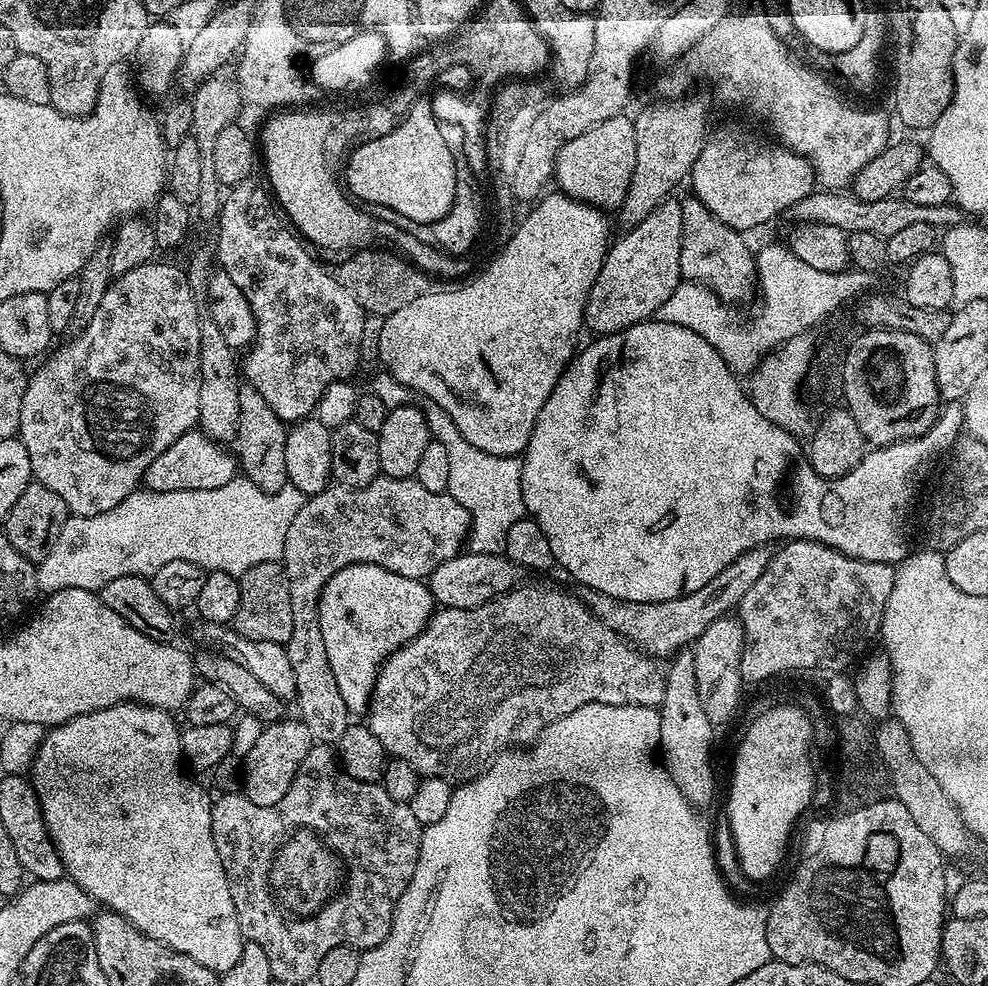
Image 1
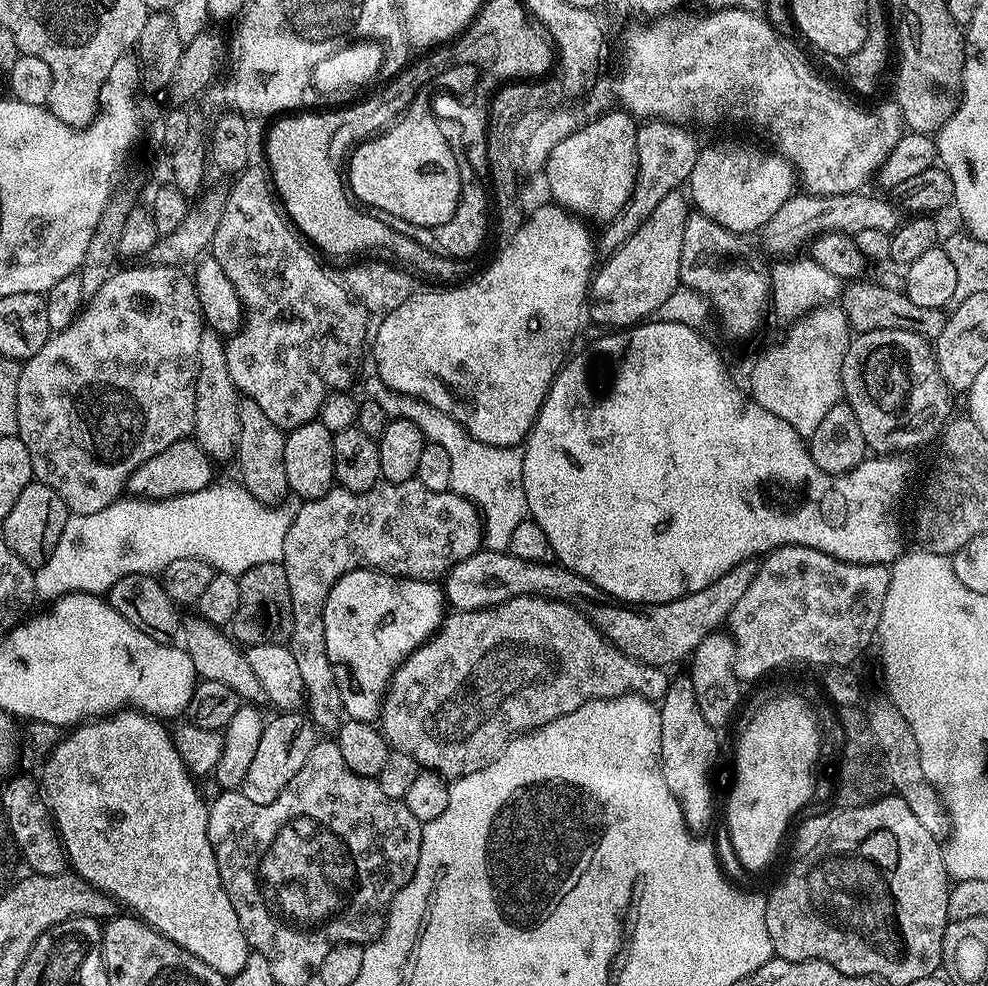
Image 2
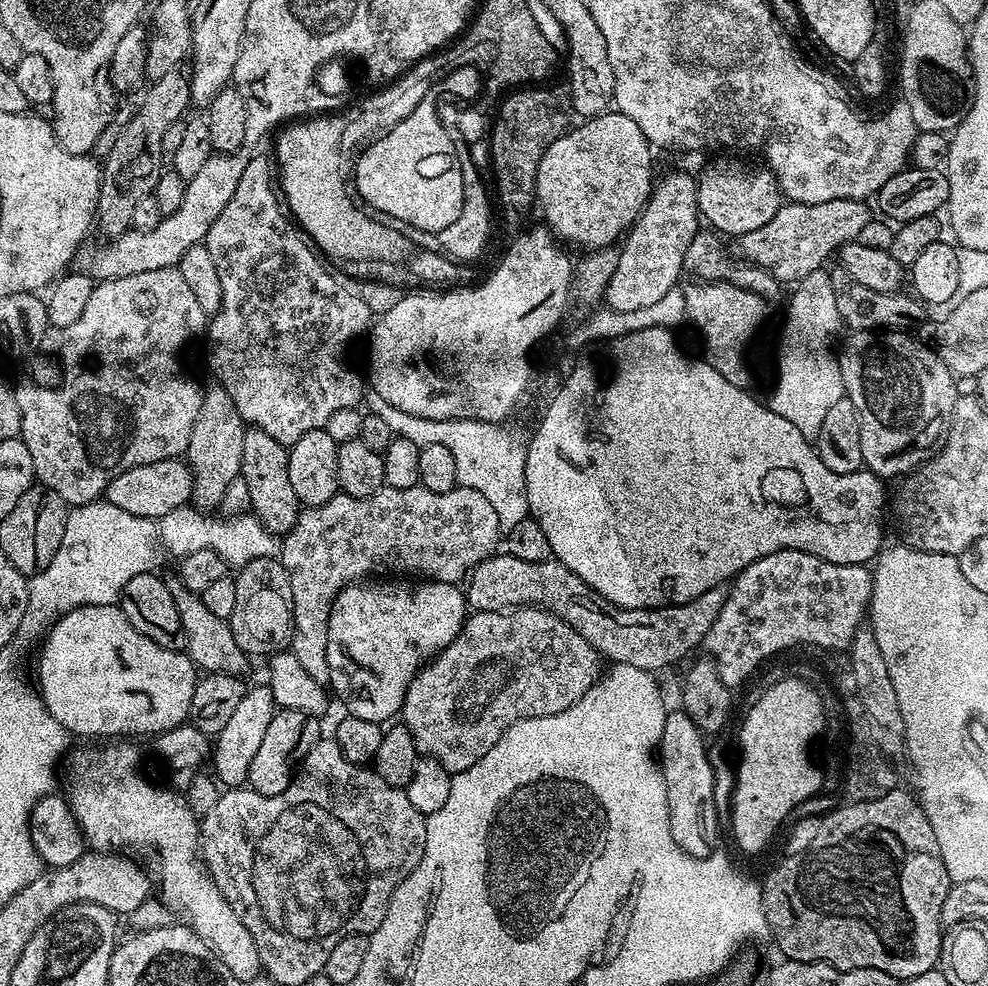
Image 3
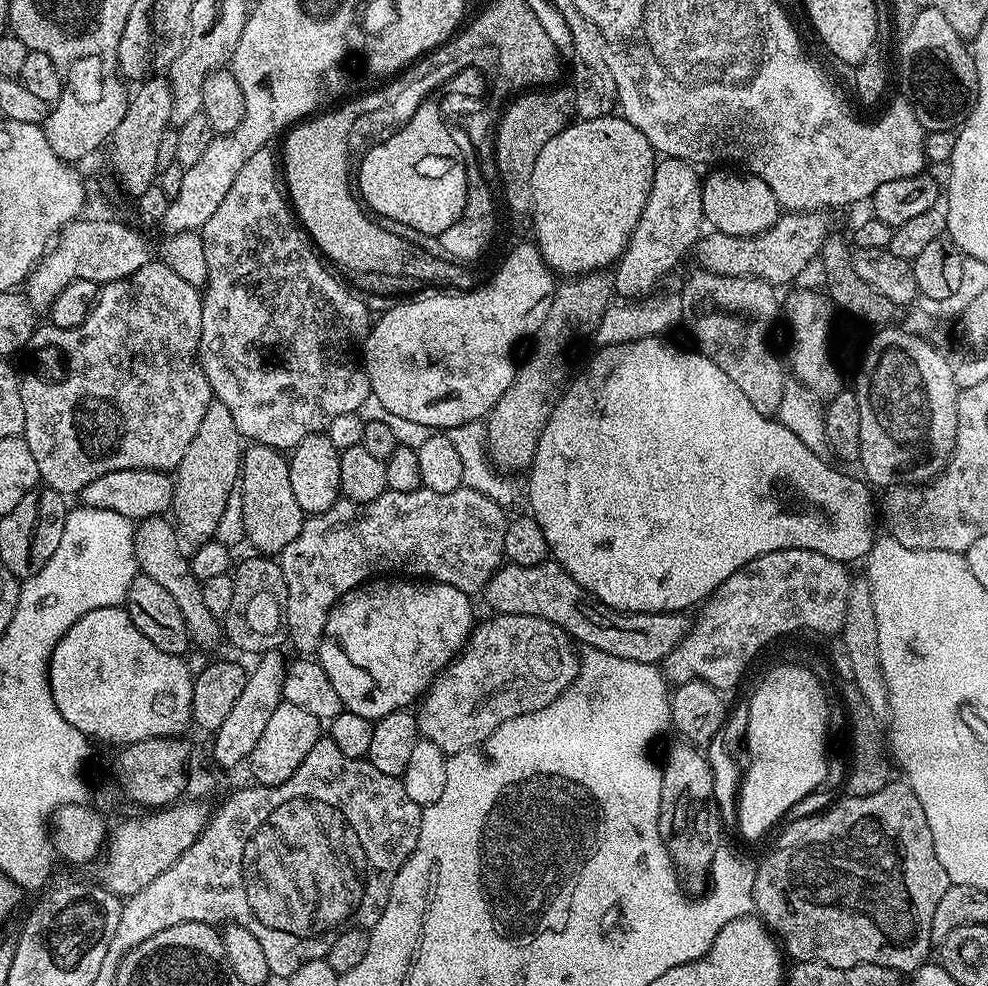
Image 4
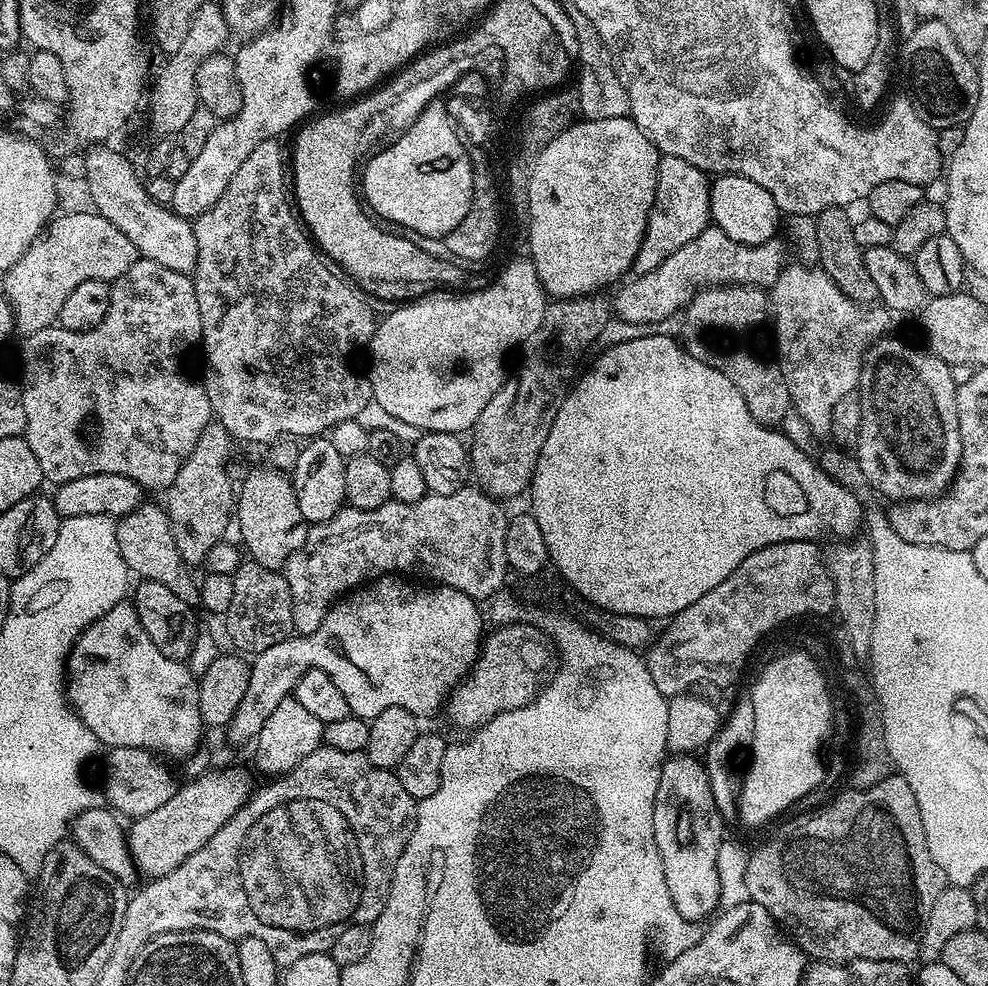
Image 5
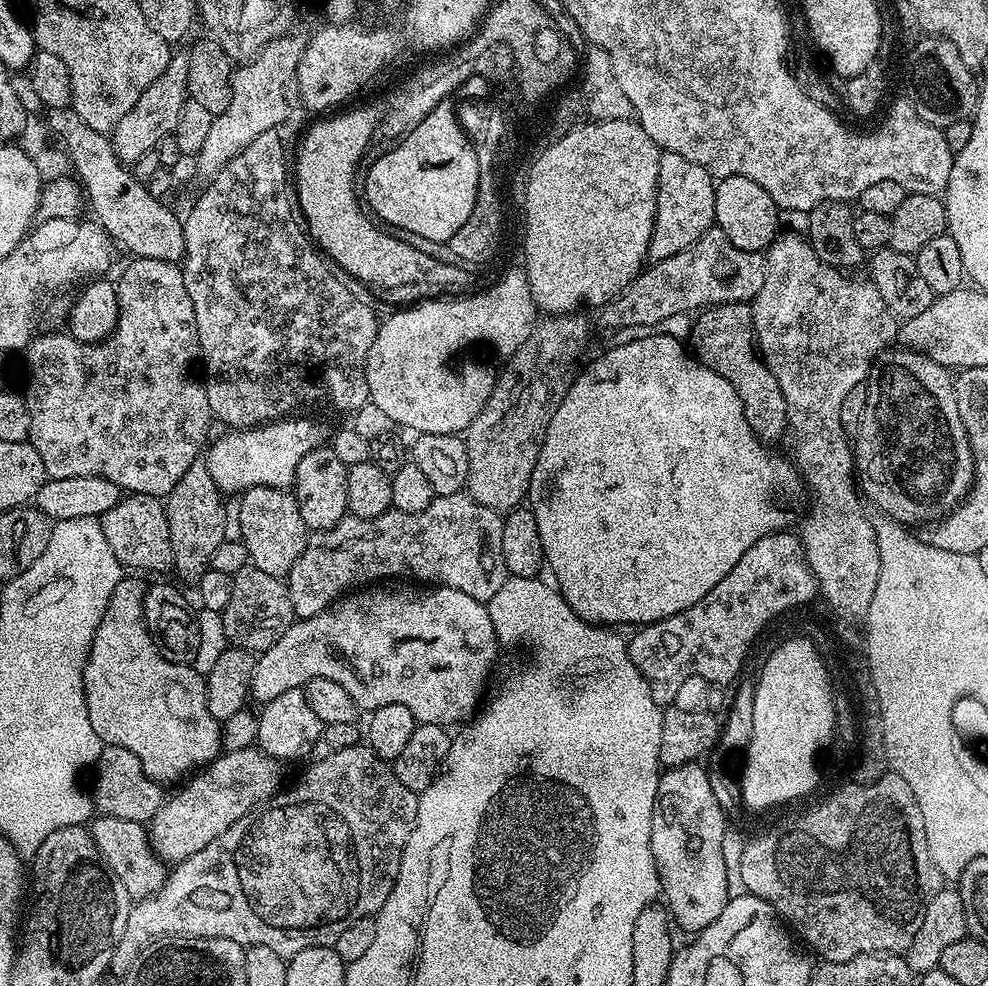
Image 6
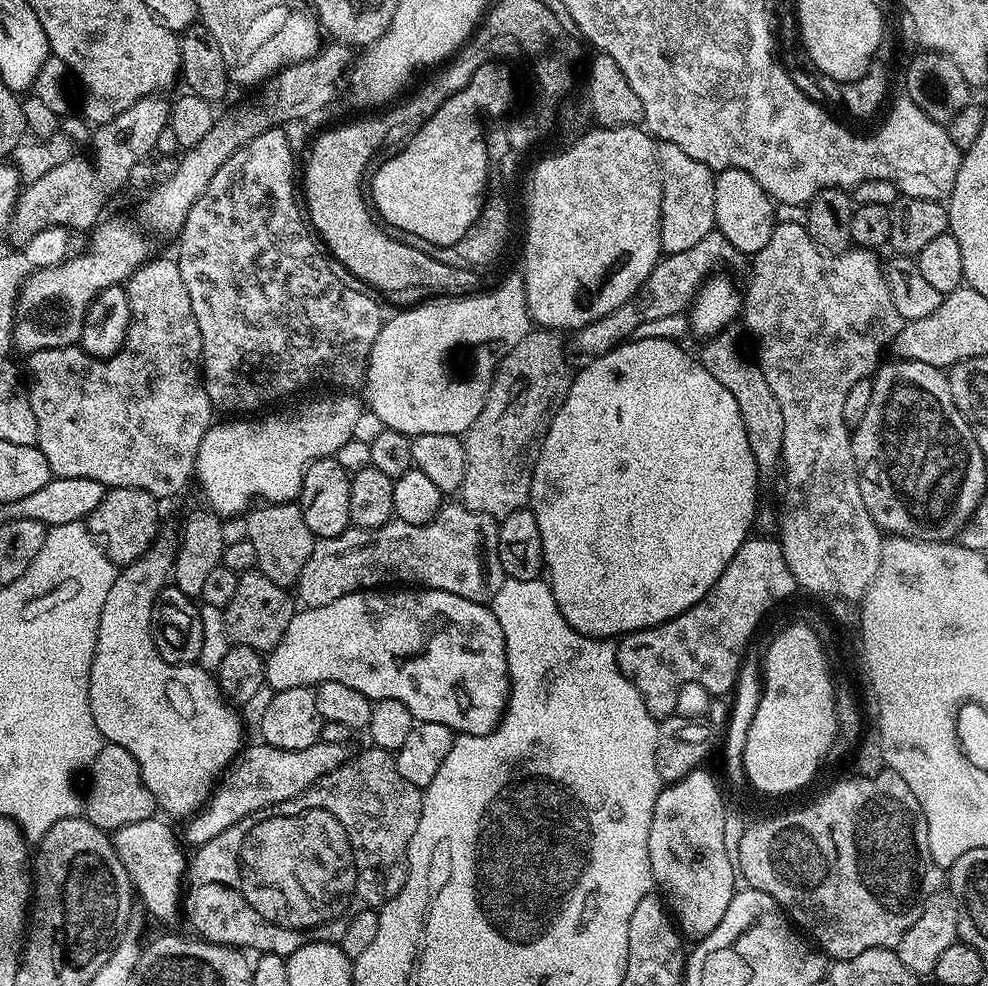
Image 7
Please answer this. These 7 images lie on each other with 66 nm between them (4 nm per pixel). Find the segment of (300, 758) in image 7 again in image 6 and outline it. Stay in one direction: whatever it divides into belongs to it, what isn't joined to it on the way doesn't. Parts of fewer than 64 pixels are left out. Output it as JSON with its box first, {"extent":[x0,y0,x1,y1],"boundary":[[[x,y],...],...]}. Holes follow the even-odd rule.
{"extent":[150,746,285,866],"boundary":[[[255,746],[221,751],[183,785],[181,792],[173,796],[171,793],[150,821],[150,843],[156,855],[165,865],[175,866],[190,858],[190,854],[198,854],[198,850],[210,846],[210,842],[214,842],[218,834],[226,834],[238,818],[269,803],[285,787],[284,768],[281,761],[270,758]]]}

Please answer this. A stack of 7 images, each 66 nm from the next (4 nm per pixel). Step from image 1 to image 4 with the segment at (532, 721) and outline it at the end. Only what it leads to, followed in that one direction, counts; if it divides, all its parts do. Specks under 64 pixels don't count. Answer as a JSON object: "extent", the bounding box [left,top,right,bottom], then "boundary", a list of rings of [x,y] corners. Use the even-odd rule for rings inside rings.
{"extent":[415,614,580,754],"boundary":[[[492,614],[489,617],[489,620],[484,620],[481,624],[479,621],[473,627],[460,655],[451,664],[447,664],[444,671],[436,677],[436,680],[419,701],[418,709],[420,708],[420,712],[415,713],[416,724],[420,727],[421,737],[434,742],[434,746],[441,748],[445,754],[469,752],[471,748],[479,748],[486,742],[486,738],[490,738],[490,734],[494,734],[494,730],[498,730],[498,726],[502,726],[502,722],[510,722],[510,718],[518,718],[522,714],[530,714],[534,710],[542,710],[546,706],[550,706],[550,702],[557,700],[576,681],[576,675],[580,673],[580,656],[577,645],[568,633],[563,632],[558,626],[554,626],[554,622],[546,622],[546,618],[541,616],[523,616],[522,614]]]}

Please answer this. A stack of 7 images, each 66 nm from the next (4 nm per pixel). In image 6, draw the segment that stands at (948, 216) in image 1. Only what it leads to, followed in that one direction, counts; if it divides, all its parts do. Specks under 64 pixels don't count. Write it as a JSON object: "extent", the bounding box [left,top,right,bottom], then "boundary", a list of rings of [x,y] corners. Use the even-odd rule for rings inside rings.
{"extent":[598,226,767,330],"boundary":[[[714,226],[706,230],[706,234],[702,234],[702,238],[694,242],[694,246],[686,246],[686,250],[674,254],[674,258],[649,263],[611,302],[599,309],[598,316],[604,319],[606,329],[613,330],[628,326],[654,326],[656,322],[665,321],[673,314],[695,313],[714,304],[751,302],[755,300],[758,290],[762,290],[762,282],[766,282],[767,269],[764,252],[738,250],[738,246],[734,246],[734,242],[726,238],[724,231]]]}

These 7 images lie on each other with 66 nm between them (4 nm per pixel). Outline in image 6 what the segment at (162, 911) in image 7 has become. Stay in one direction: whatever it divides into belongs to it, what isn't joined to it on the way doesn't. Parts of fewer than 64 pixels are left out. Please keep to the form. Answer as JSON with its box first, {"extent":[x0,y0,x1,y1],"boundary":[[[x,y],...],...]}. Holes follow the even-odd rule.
{"extent":[90,815,166,901],"boundary":[[[97,815],[91,821],[90,831],[92,841],[100,851],[104,863],[118,878],[118,882],[126,886],[126,894],[132,897],[133,901],[145,900],[163,886],[166,879],[166,865],[153,850],[149,829],[144,824]]]}

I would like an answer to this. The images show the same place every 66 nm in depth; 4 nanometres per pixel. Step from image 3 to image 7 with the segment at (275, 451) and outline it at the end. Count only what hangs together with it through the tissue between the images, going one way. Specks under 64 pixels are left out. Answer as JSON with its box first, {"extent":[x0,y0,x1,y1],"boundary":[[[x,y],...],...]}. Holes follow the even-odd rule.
{"extent":[243,503,317,589],"boundary":[[[261,503],[247,513],[248,521],[244,524],[243,535],[254,542],[256,568],[270,582],[291,589],[302,574],[302,566],[306,566],[306,558],[310,558],[310,550],[314,550],[317,537],[312,535],[310,526],[306,526],[306,518],[302,518],[299,503],[269,504]]]}

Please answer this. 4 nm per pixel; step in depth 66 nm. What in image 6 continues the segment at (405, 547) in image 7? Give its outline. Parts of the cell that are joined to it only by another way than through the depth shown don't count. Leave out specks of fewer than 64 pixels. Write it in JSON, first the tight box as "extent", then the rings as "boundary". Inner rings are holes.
{"extent":[286,491,508,620],"boundary":[[[467,491],[455,492],[454,494],[446,494],[438,496],[430,502],[430,506],[426,506],[426,510],[422,510],[418,514],[406,514],[389,510],[378,514],[378,518],[358,518],[351,514],[339,520],[330,530],[322,530],[321,532],[311,533],[306,542],[306,550],[302,550],[302,554],[298,558],[298,562],[294,562],[294,566],[289,570],[286,577],[288,585],[288,593],[290,594],[290,602],[294,606],[294,614],[296,620],[305,620],[306,618],[314,618],[314,614],[324,612],[331,604],[336,603],[341,596],[359,589],[361,586],[372,586],[377,582],[388,582],[391,576],[409,576],[409,581],[423,582],[428,586],[439,586],[441,588],[453,588],[454,590],[462,590],[462,594],[470,594],[470,598],[486,602],[490,598],[494,598],[494,594],[498,594],[502,582],[508,580],[508,567],[502,558],[502,526],[504,525],[504,516],[501,513],[490,510],[490,506],[482,506],[482,502],[478,502],[473,496],[468,495]]]}

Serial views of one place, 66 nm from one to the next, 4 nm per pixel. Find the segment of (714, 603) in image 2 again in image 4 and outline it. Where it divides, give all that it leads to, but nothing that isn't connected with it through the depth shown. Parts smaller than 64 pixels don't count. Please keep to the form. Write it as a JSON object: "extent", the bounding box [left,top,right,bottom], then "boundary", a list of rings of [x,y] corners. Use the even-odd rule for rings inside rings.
{"extent":[482,558,690,665],"boundary":[[[549,558],[544,563],[538,566],[518,566],[517,564],[505,563],[496,571],[490,578],[490,582],[484,588],[482,593],[483,599],[488,599],[488,604],[492,607],[491,611],[496,614],[522,614],[523,616],[541,616],[546,618],[546,622],[554,622],[554,626],[558,626],[563,632],[568,633],[577,645],[584,648],[597,648],[606,654],[614,654],[614,658],[630,658],[634,662],[646,662],[647,664],[659,665],[665,660],[673,650],[678,646],[678,642],[682,642],[682,638],[686,638],[690,627],[689,617],[682,612],[619,612],[610,606],[606,606],[598,598],[594,598],[589,594],[585,588],[578,586],[578,582],[574,582],[574,578],[570,578],[570,574],[566,574],[566,570],[555,560]]]}

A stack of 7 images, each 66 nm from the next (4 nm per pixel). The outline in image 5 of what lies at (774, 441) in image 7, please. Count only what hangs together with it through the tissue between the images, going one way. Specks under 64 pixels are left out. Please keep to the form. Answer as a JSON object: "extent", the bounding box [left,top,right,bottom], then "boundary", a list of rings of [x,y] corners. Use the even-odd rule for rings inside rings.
{"extent":[682,284,792,426],"boundary":[[[729,284],[727,288],[703,288],[689,302],[683,314],[685,326],[682,333],[682,344],[688,349],[689,354],[714,366],[722,374],[726,374],[726,378],[730,378],[730,382],[738,386],[742,398],[746,398],[746,410],[750,410],[750,414],[758,423],[769,426],[783,425],[792,408],[790,390],[786,386],[779,367],[771,359],[763,360],[758,353],[752,352],[752,328],[758,327],[763,320],[765,323],[770,316],[769,293],[765,289],[752,288],[748,284]]]}

